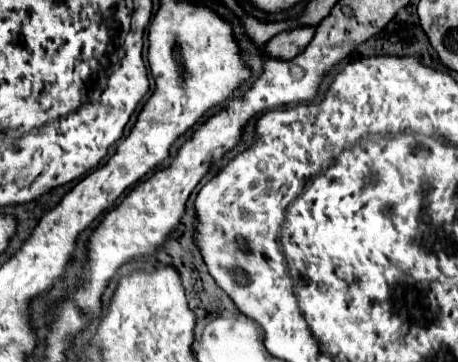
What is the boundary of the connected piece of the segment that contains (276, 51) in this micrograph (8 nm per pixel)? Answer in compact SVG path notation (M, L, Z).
M296 28L296 30L282 32L266 44L264 56L278 58L278 60L292 60L312 40L312 34L314 34L314 28Z

